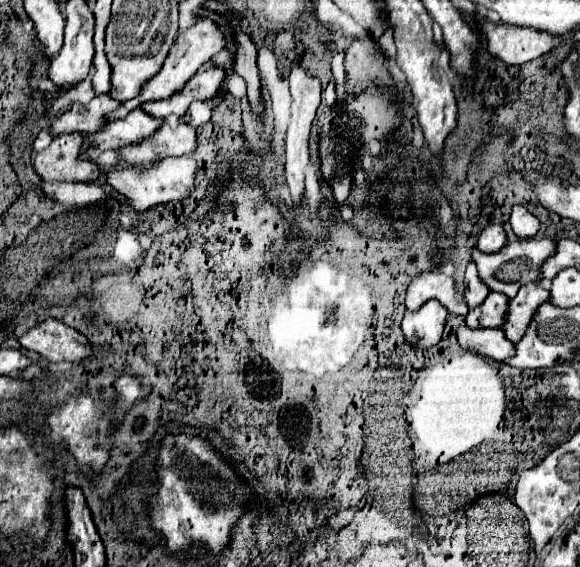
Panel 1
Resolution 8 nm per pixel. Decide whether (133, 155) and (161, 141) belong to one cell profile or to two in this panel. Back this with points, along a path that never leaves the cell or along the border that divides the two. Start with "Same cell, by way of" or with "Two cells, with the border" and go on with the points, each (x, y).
Same cell, by way of (146, 150)

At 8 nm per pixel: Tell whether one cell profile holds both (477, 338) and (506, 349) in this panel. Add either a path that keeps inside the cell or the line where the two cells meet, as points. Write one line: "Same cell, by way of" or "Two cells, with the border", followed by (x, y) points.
Same cell, by way of (491, 346)

